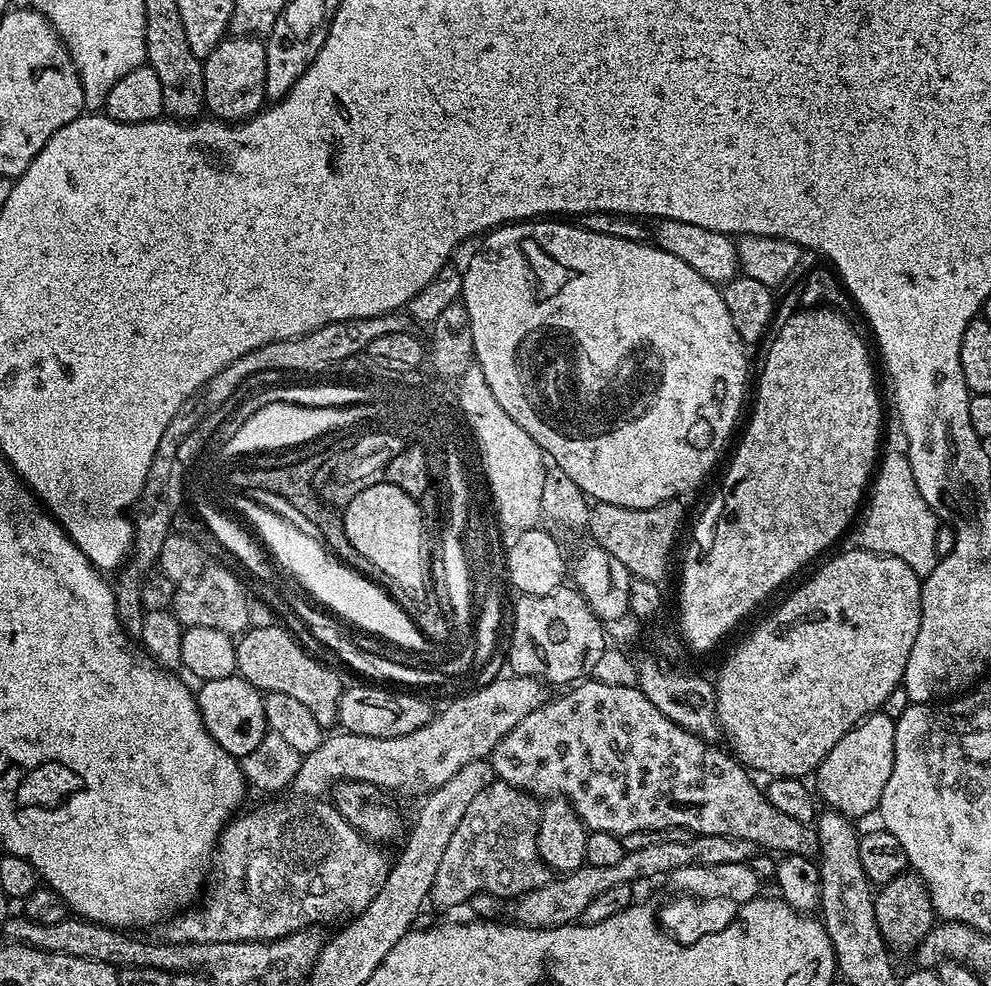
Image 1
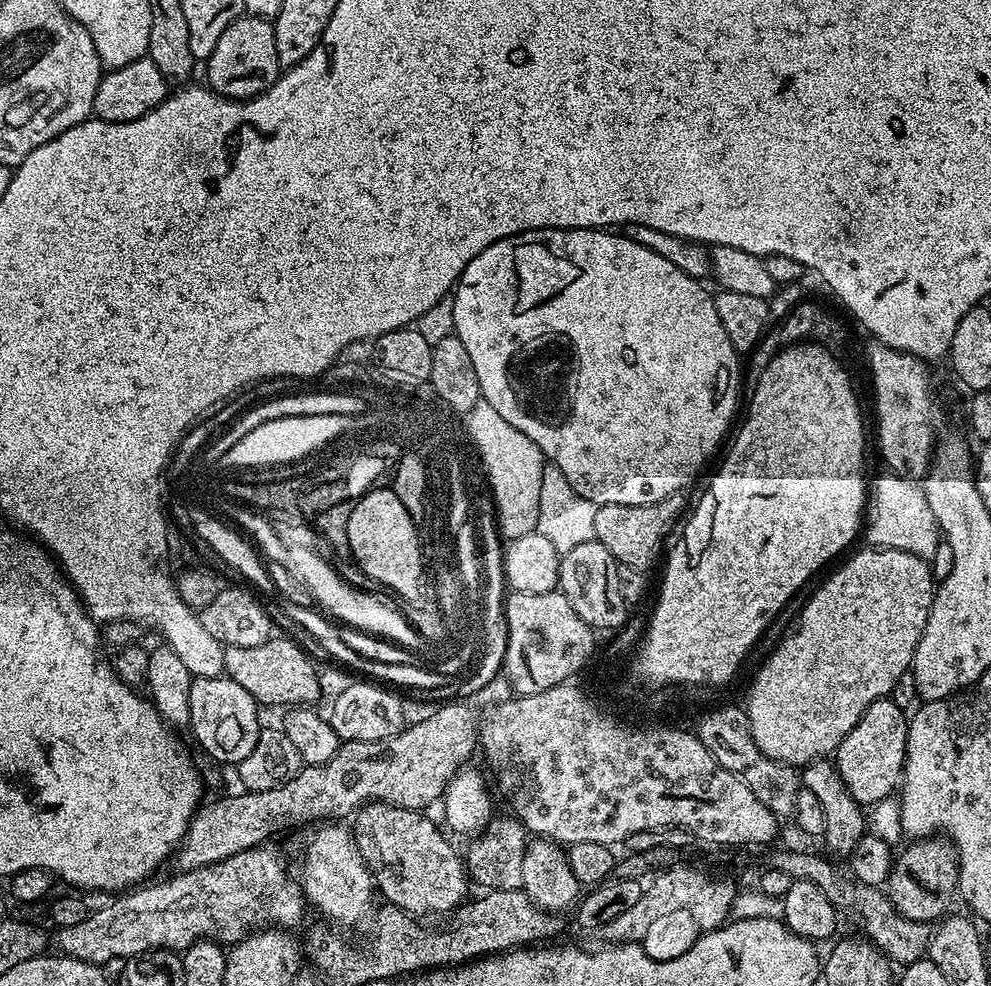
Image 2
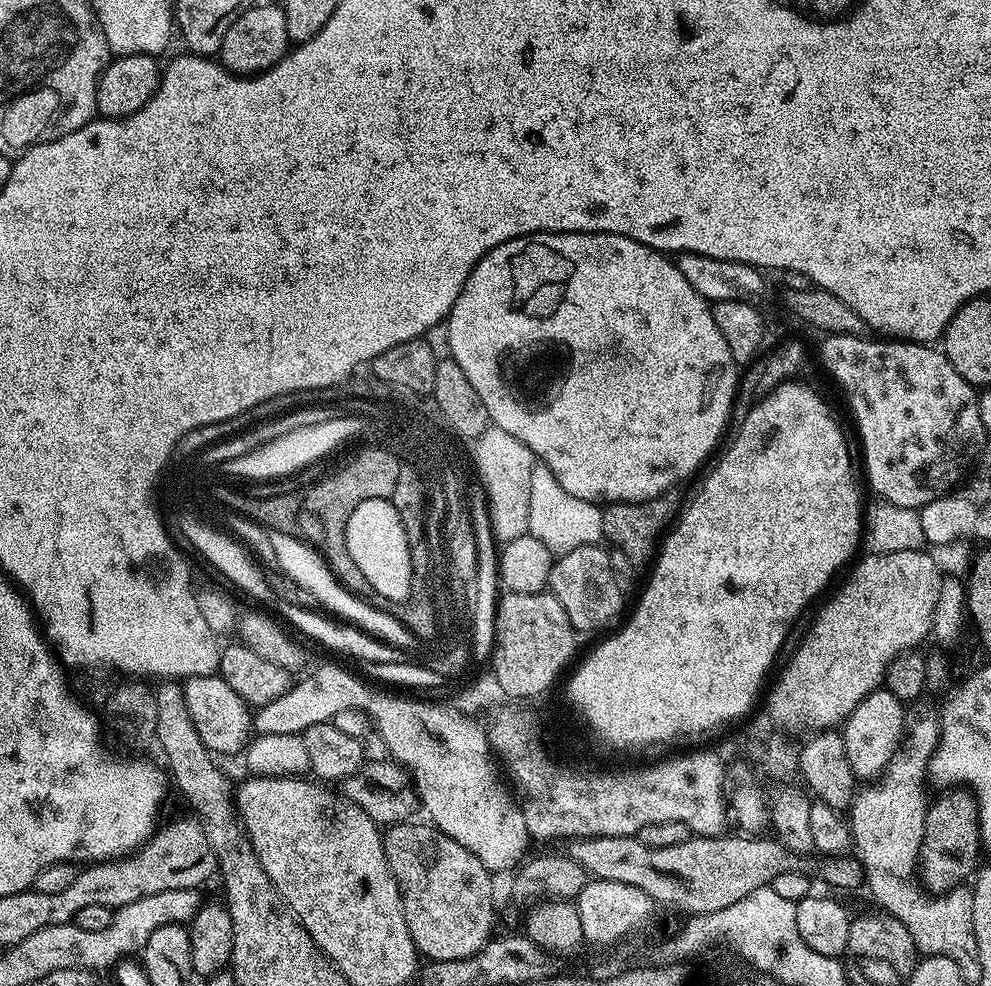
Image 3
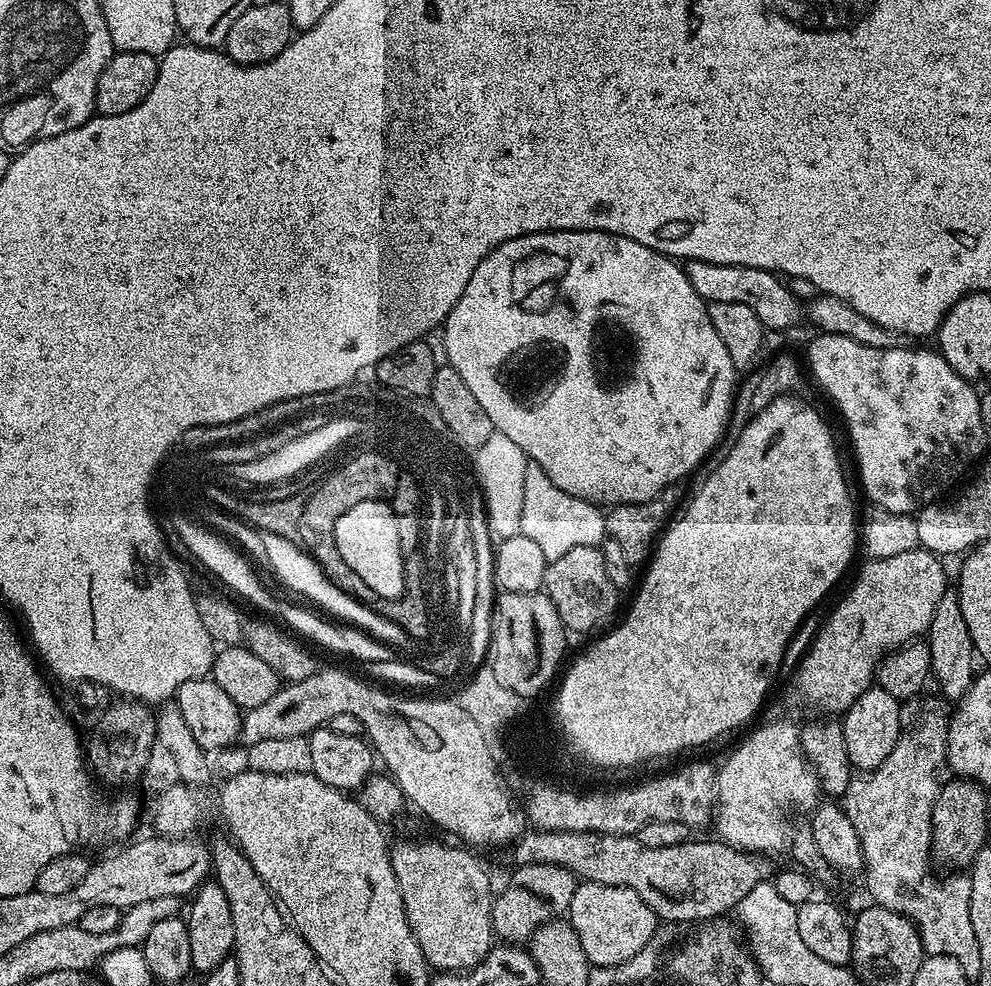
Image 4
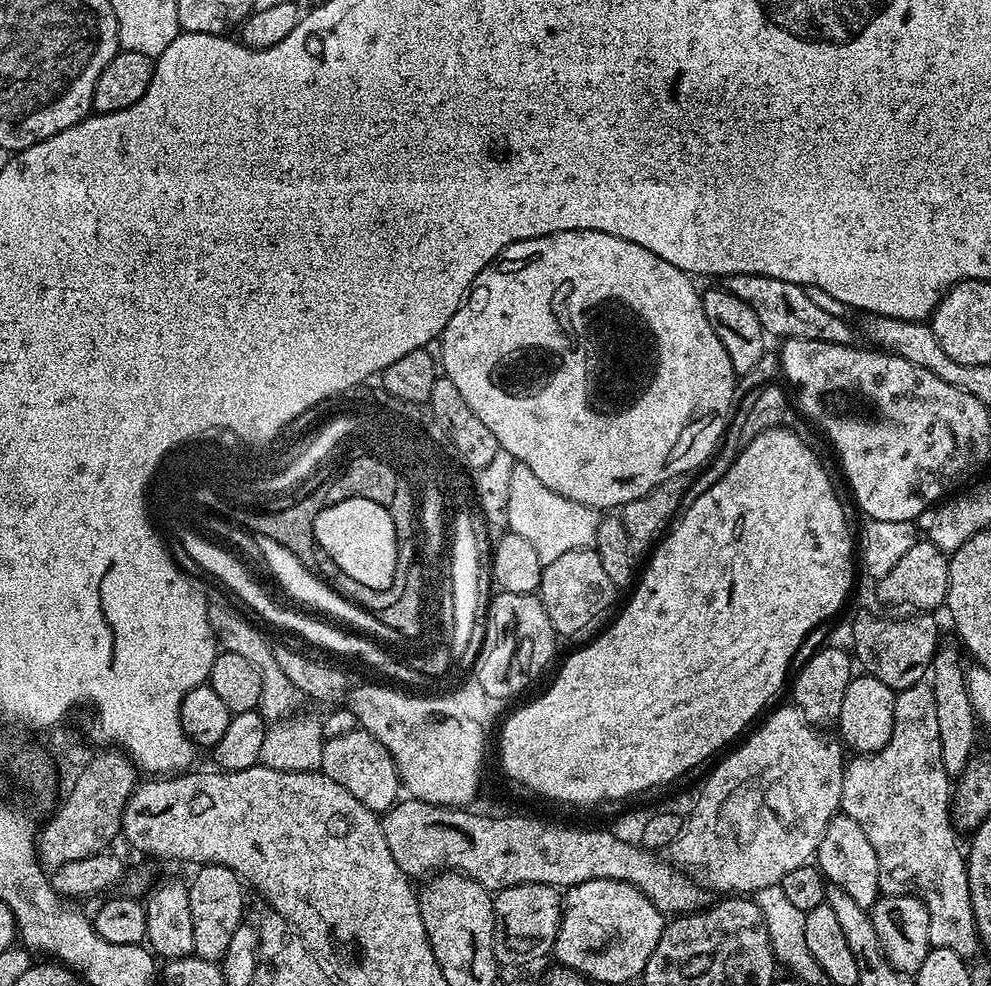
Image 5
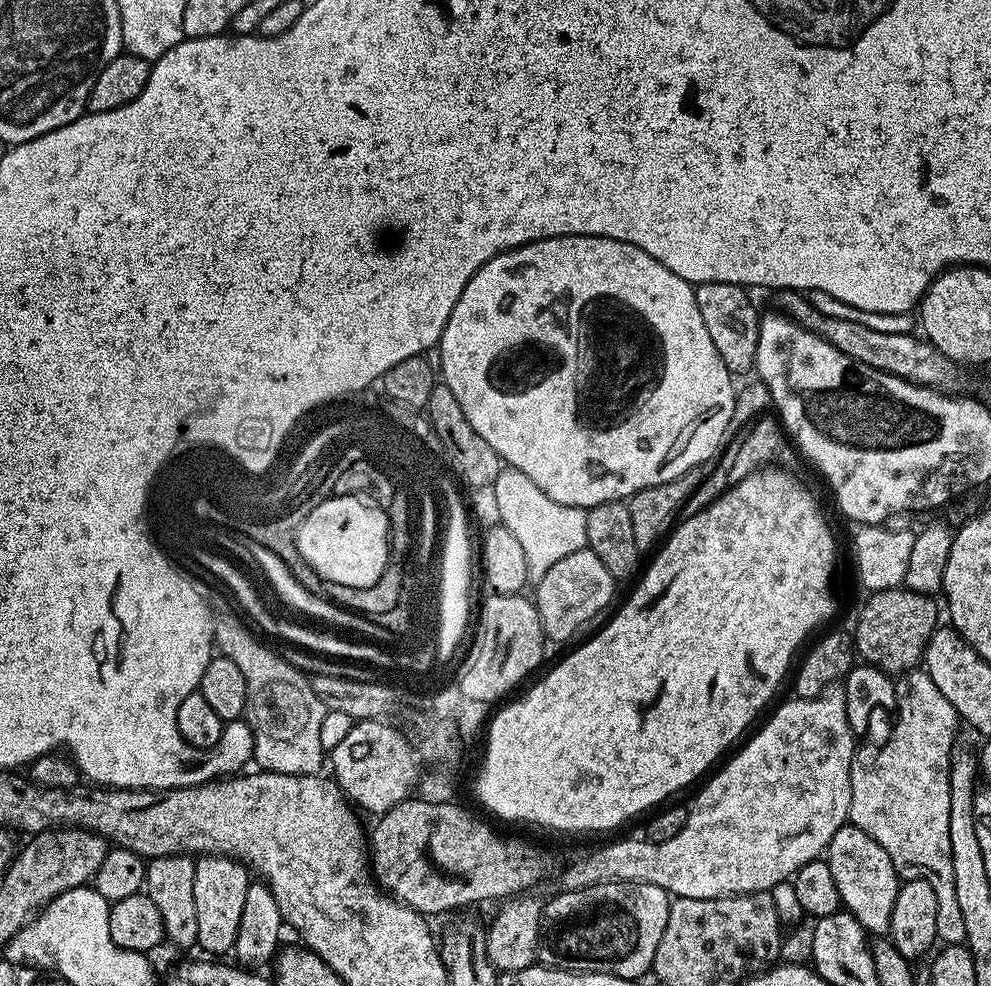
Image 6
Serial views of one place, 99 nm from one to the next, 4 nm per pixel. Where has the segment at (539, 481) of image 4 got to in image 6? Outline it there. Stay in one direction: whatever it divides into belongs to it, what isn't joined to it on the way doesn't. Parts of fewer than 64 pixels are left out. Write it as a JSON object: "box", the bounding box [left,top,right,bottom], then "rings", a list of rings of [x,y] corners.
{"box":[490,467,588,578],"rings":[[[501,467],[498,478],[490,489],[490,495],[496,499],[496,512],[500,515],[497,516],[499,523],[503,524],[506,530],[510,530],[510,534],[514,534],[518,542],[522,542],[529,577],[539,578],[542,574],[546,574],[546,570],[550,570],[550,566],[554,566],[554,562],[566,558],[566,554],[574,554],[574,550],[582,550],[588,546],[585,509],[562,506],[562,502],[554,502],[554,498],[550,498],[550,494],[542,494],[542,490],[538,490],[538,486],[534,486],[534,482],[530,482],[530,478],[522,474],[522,470]]]}

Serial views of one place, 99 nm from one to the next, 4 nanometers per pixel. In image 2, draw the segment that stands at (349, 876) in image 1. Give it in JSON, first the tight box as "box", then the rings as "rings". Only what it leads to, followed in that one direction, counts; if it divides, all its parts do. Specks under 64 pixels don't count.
{"box":[54,846,306,966],"rings":[[[272,846],[247,848],[224,860],[195,868],[189,872],[175,874],[161,884],[145,883],[135,890],[117,895],[113,904],[105,908],[89,911],[86,922],[78,926],[59,929],[54,936],[54,948],[57,953],[73,956],[87,964],[108,966],[111,960],[123,961],[129,956],[140,956],[154,948],[183,950],[199,940],[215,940],[224,946],[237,944],[253,930],[268,930],[275,926],[284,930],[288,924],[296,924],[304,916],[306,901],[304,890],[299,883],[292,881],[280,852]]]}

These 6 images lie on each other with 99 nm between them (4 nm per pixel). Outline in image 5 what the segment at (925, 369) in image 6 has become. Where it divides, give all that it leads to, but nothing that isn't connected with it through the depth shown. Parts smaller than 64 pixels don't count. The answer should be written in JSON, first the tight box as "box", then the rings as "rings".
{"box":[726,274,857,344],"rings":[[[734,274],[727,277],[726,287],[734,298],[742,298],[746,306],[753,308],[758,314],[758,322],[762,322],[765,333],[769,337],[780,336],[789,340],[817,340],[831,344],[852,344],[857,329],[847,324],[844,316],[834,314],[830,310],[822,310],[806,295],[806,287],[794,282],[782,282],[782,278],[766,278],[758,274]]]}

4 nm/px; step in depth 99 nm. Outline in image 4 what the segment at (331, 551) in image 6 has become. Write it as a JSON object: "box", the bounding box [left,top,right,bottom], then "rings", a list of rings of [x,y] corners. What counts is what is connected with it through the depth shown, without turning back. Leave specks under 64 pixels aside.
{"box":[336,499,402,601],"rings":[[[383,499],[362,501],[346,510],[337,520],[336,542],[342,559],[370,586],[381,601],[394,600],[398,592],[398,557],[396,540],[402,529],[401,521],[393,512],[391,503]]]}

